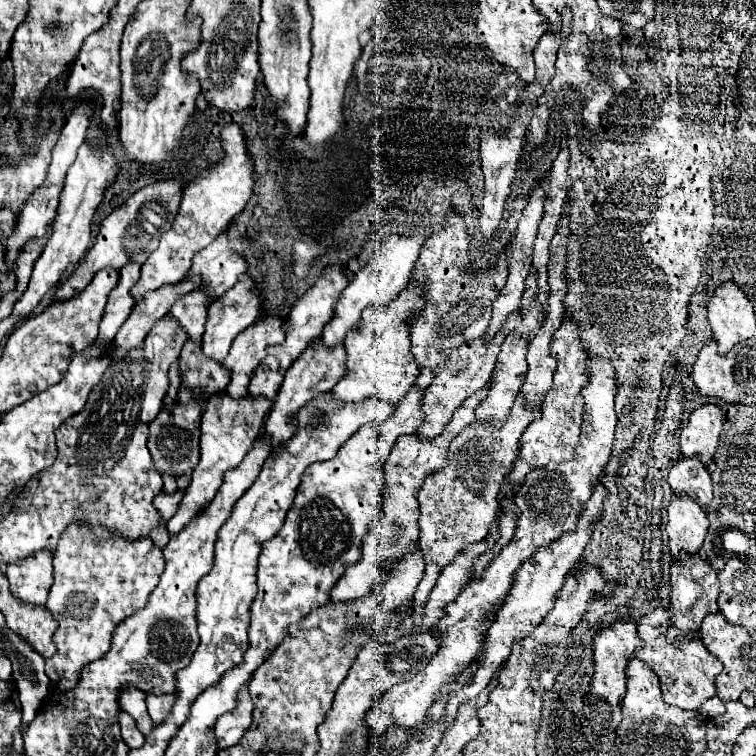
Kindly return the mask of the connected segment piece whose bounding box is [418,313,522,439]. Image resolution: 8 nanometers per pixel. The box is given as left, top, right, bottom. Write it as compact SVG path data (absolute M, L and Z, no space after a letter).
M514 313L506 325L494 335L494 339L490 341L490 345L484 345L482 339L474 339L468 341L466 345L460 345L458 349L450 351L450 357L446 359L446 363L442 367L438 367L434 373L434 381L424 389L422 395L422 413L424 413L424 421L418 429L418 437L422 439L434 439L438 437L438 433L442 433L442 429L446 429L446 425L450 423L450 417L454 415L454 411L466 401L466 397L474 395L478 389L482 389L488 379L490 373L494 371L494 363L498 359L500 353L500 345L506 339L506 335L516 329L520 325L520 313Z

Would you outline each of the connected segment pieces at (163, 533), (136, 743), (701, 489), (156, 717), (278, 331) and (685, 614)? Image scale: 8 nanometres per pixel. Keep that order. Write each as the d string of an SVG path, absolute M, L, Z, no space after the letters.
M160 525L158 529L154 529L154 531L150 533L150 537L152 537L154 545L158 545L160 549L162 549L162 547L166 547L166 545L168 545L168 539L170 539L170 535L168 535L168 531L166 531L166 527L164 527L164 525Z
M120 713L120 715L118 715L118 721L120 721L120 729L122 729L122 739L126 741L126 745L128 745L130 749L142 747L146 737L138 731L134 717L130 717L128 713Z
M682 457L674 463L674 467L668 473L668 485L674 495L690 495L694 499L698 499L698 503L702 505L702 509L706 509L706 505L713 499L713 485L710 481L710 473L708 469L702 465L702 461L698 461L698 457Z
M174 693L172 695L171 698L146 698L147 710L154 721L154 725L160 725L170 715L170 709L176 700Z
M264 317L234 339L230 353L222 363L230 371L230 383L226 387L226 393L230 393L230 397L246 397L248 383L266 357L268 347L284 341L282 325L284 319L280 317Z
M692 555L690 559L684 559L680 567L678 567L678 563L672 563L668 585L670 585L670 589L668 589L668 593L670 593L669 608L656 607L650 613L642 616L638 624L638 634L641 639L646 639L650 635L652 627L658 633L666 633L668 639L680 639L680 637L686 637L686 633L700 633L702 619L708 613L718 611L718 603L716 603L718 593L720 593L718 573L700 555Z

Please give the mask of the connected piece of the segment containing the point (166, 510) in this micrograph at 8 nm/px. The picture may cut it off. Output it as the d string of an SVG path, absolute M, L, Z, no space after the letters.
M160 493L156 499L154 499L154 505L156 509L162 513L164 519L170 519L174 513L176 513L176 507L182 499L182 493L174 493L174 495L166 495L166 493Z

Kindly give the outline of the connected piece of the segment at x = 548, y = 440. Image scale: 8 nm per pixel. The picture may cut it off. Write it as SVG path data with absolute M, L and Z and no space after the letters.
M564 319L562 327L552 337L550 355L558 363L556 371L554 371L554 383L544 397L542 415L534 423L530 423L528 429L520 437L518 455L516 455L514 467L508 475L510 485L514 485L514 493L522 487L522 477L526 477L526 473L530 473L530 469L542 469L550 461L566 461L572 457L572 451L578 445L580 423L582 423L582 413L584 413L584 409L582 409L584 399L582 399L580 391L590 381L590 377L588 377L586 353L582 351L580 331L578 331L576 323L572 323L570 319Z

